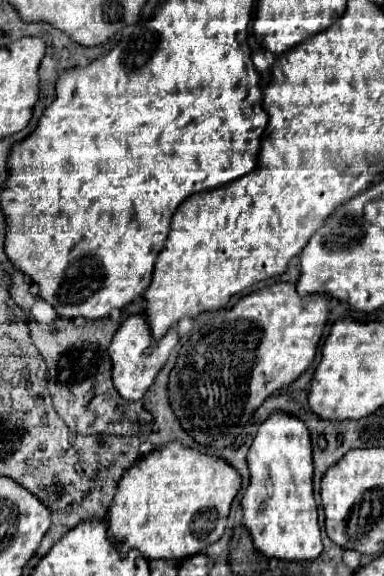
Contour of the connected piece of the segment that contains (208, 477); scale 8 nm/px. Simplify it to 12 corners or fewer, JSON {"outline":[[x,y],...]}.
{"outline":[[178,441],[118,483],[108,537],[186,559],[216,543],[240,489]]}

